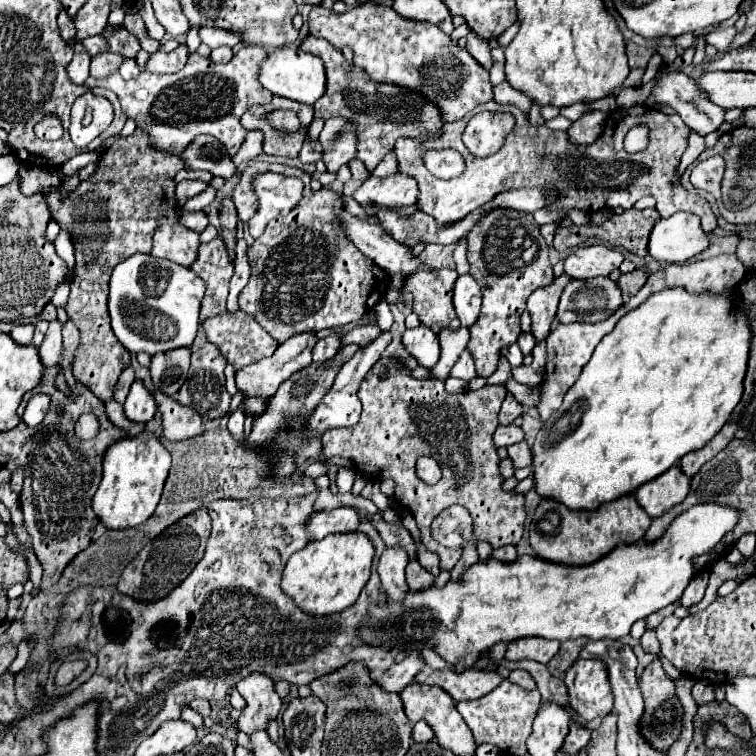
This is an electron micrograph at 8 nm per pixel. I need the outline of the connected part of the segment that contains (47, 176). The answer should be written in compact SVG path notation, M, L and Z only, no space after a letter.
M28 166L26 172L18 172L18 186L24 196L34 196L34 194L48 194L60 186L62 178L58 176L56 170L48 170L42 166Z

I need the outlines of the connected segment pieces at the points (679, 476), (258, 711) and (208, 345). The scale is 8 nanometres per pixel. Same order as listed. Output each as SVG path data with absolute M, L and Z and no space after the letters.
M674 466L662 476L642 484L634 492L634 498L638 500L640 506L644 506L644 512L648 512L652 518L658 518L672 506L680 504L686 498L688 490L690 490L688 476L684 476L680 468Z
M250 674L244 682L238 682L236 690L244 696L246 706L238 718L238 730L252 734L266 730L270 720L276 720L282 700L274 692L274 682L266 674Z
M198 330L198 336L194 344L190 346L190 350L192 350L192 366L190 366L186 382L182 384L182 388L178 390L174 398L184 406L192 406L204 420L226 416L228 406L230 406L230 394L226 392L226 386L224 386L226 358L220 354L220 350L212 342L208 342L204 330Z

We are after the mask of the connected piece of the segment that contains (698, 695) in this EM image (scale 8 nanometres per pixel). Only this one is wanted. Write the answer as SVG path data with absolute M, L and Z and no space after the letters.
M698 680L694 686L692 686L692 696L696 700L696 704L706 704L706 702L712 702L714 700L714 688L710 682L704 682L704 680Z

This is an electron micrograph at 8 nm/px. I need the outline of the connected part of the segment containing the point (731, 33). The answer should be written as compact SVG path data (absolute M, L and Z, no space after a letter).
M734 26L732 28L718 28L716 32L712 32L712 34L706 36L706 42L712 44L712 46L716 46L718 52L726 52L728 44L732 42L734 36L736 36L736 28Z

